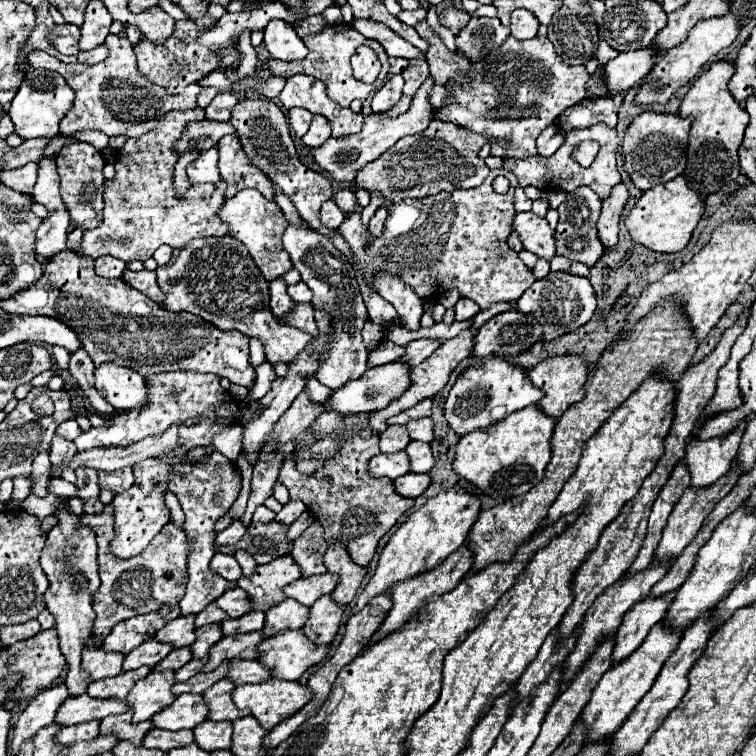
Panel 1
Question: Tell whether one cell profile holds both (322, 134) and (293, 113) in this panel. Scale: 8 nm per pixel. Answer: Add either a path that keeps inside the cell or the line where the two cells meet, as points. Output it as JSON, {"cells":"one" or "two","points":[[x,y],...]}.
{"cells":"two","points":[[302,139],[302,136],[304,136],[304,134],[306,134],[306,132],[309,130],[310,124],[312,123],[313,117],[315,115]]}

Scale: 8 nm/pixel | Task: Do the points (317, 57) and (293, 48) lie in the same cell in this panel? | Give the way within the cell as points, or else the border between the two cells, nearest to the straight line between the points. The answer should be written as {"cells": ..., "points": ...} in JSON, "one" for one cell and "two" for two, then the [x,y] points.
{"cells":"two","points":[[271,59],[283,60],[286,62],[303,60],[308,55],[309,52],[308,47],[304,42],[304,39]]}

